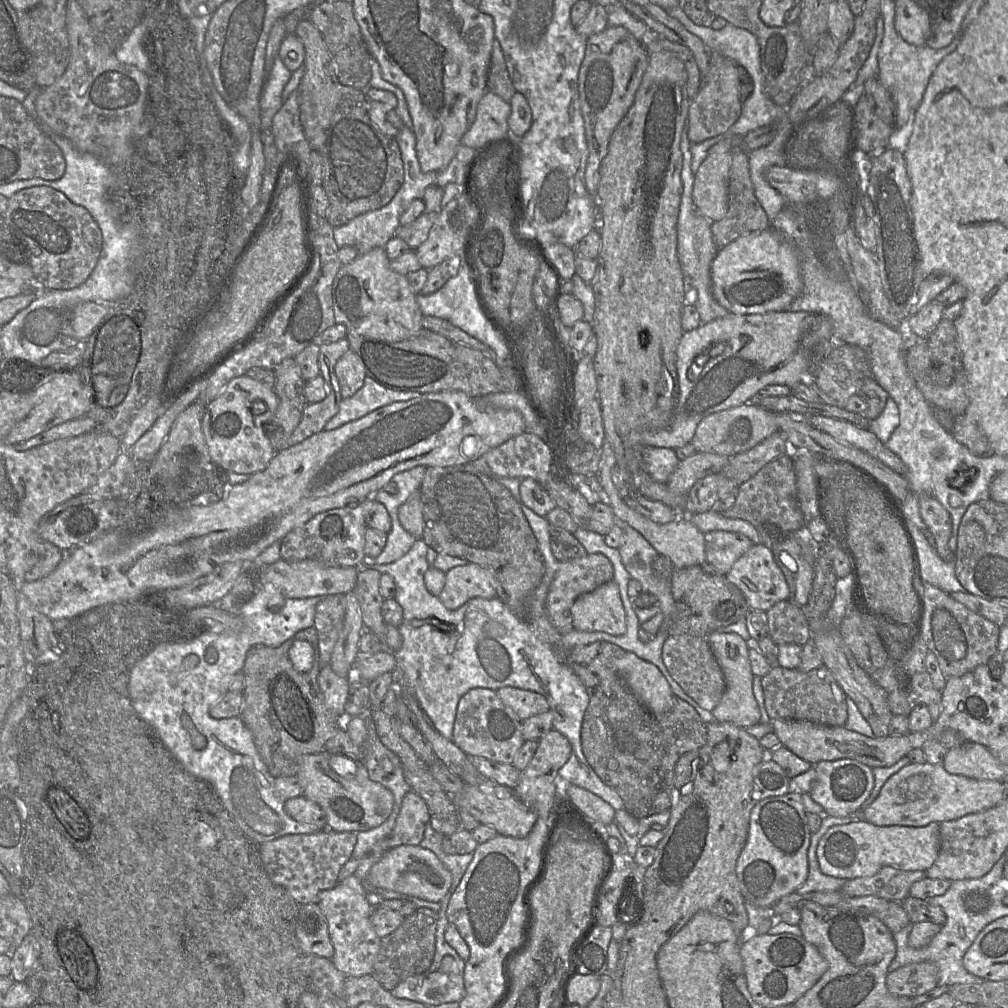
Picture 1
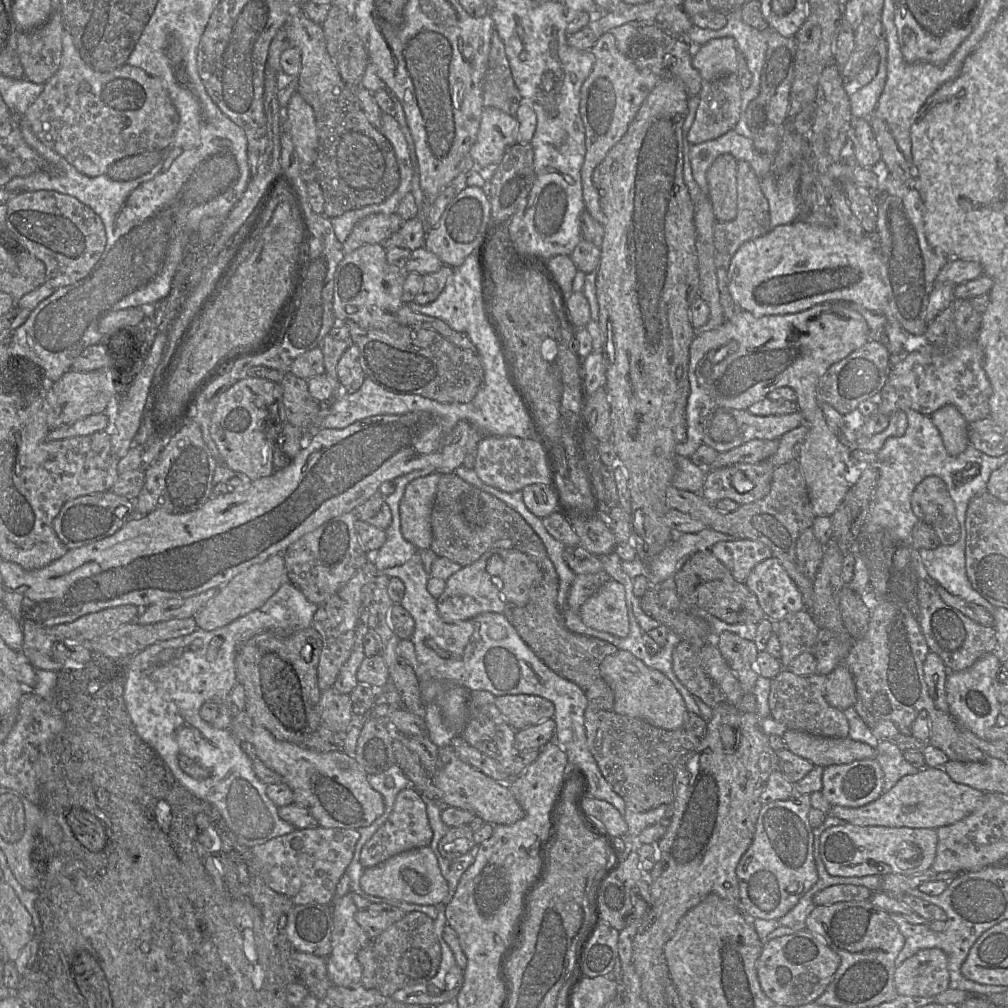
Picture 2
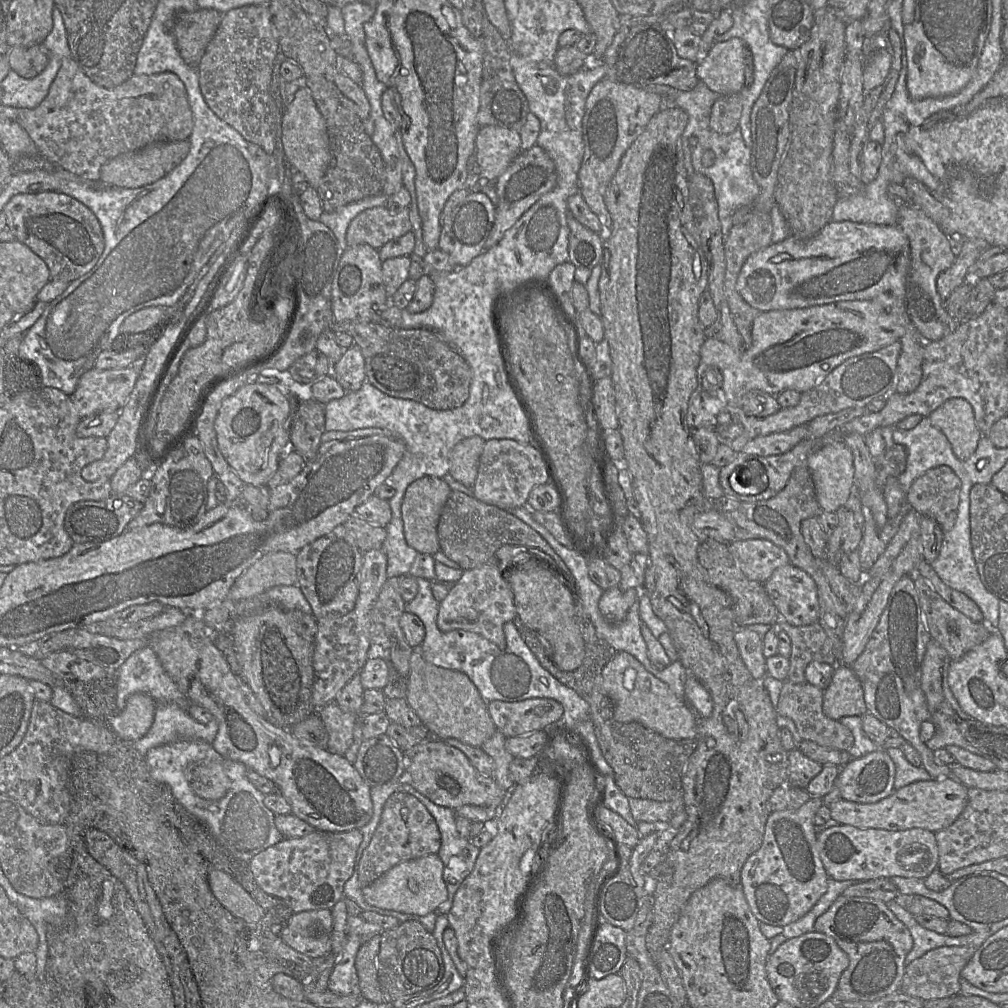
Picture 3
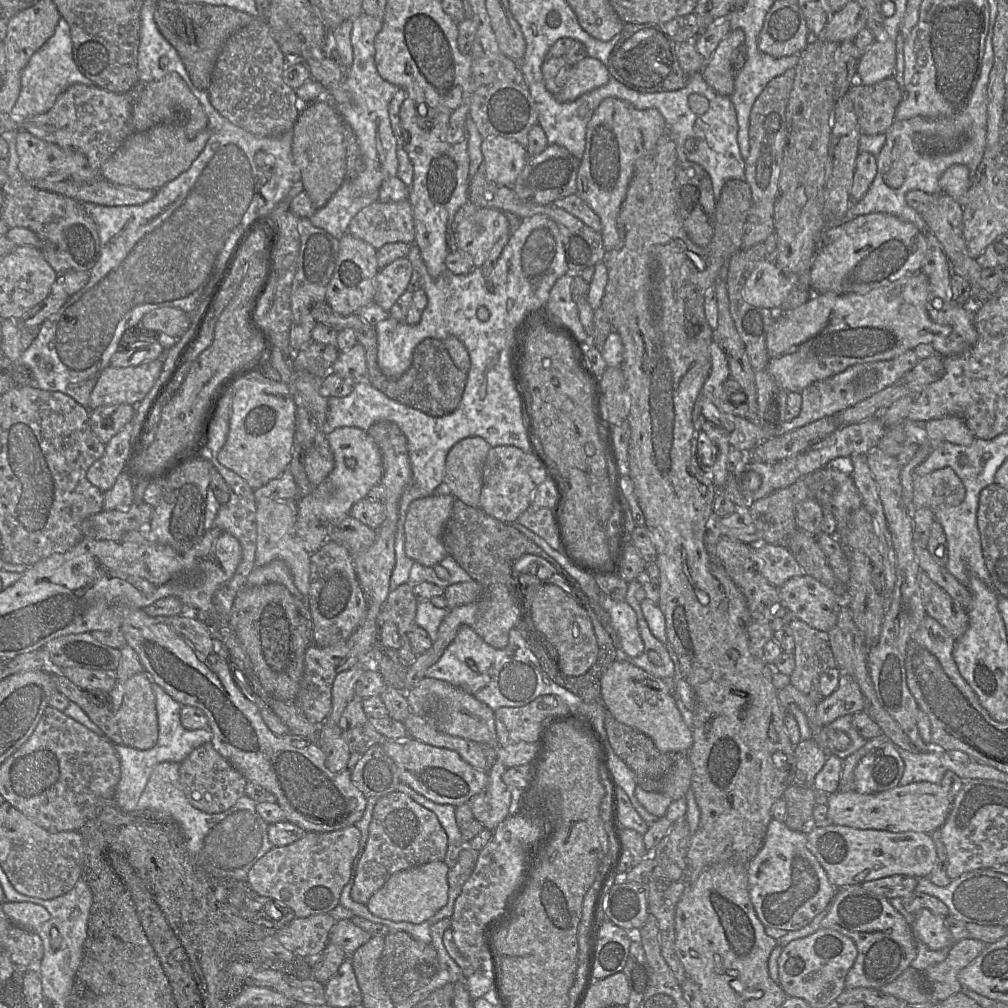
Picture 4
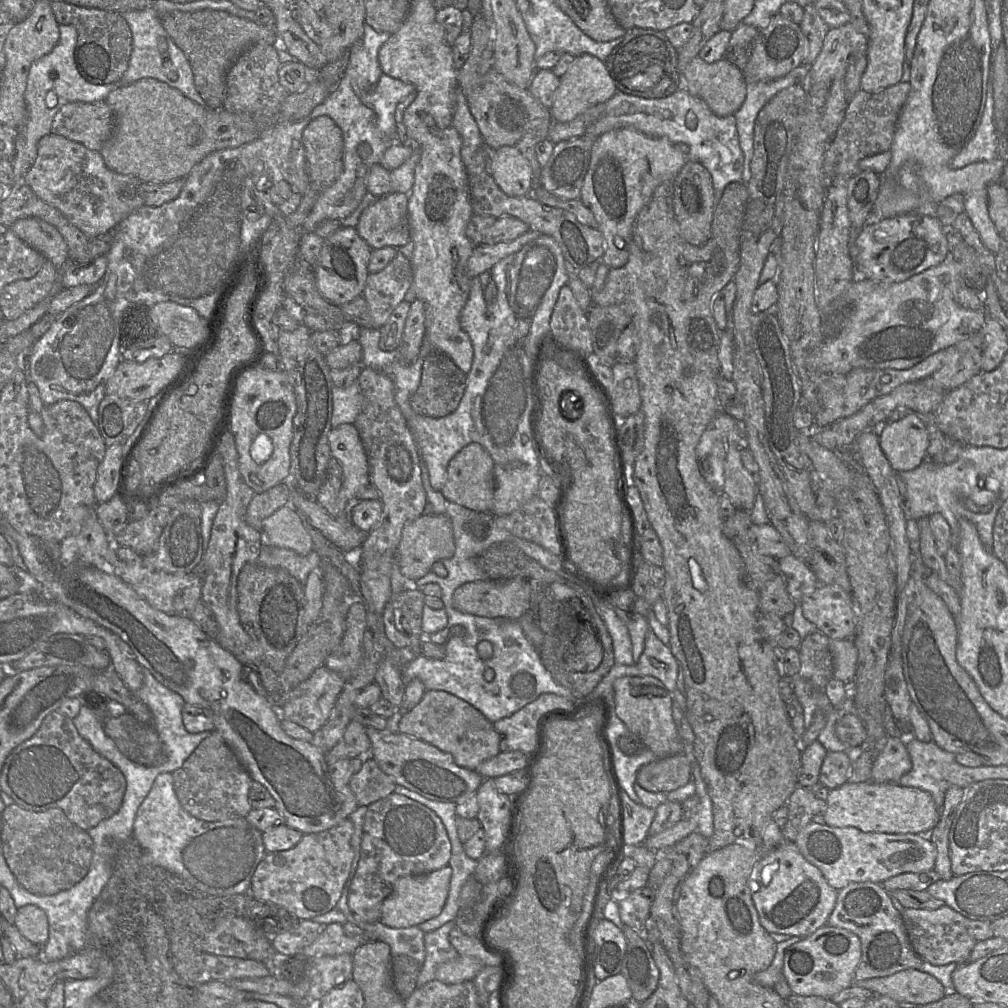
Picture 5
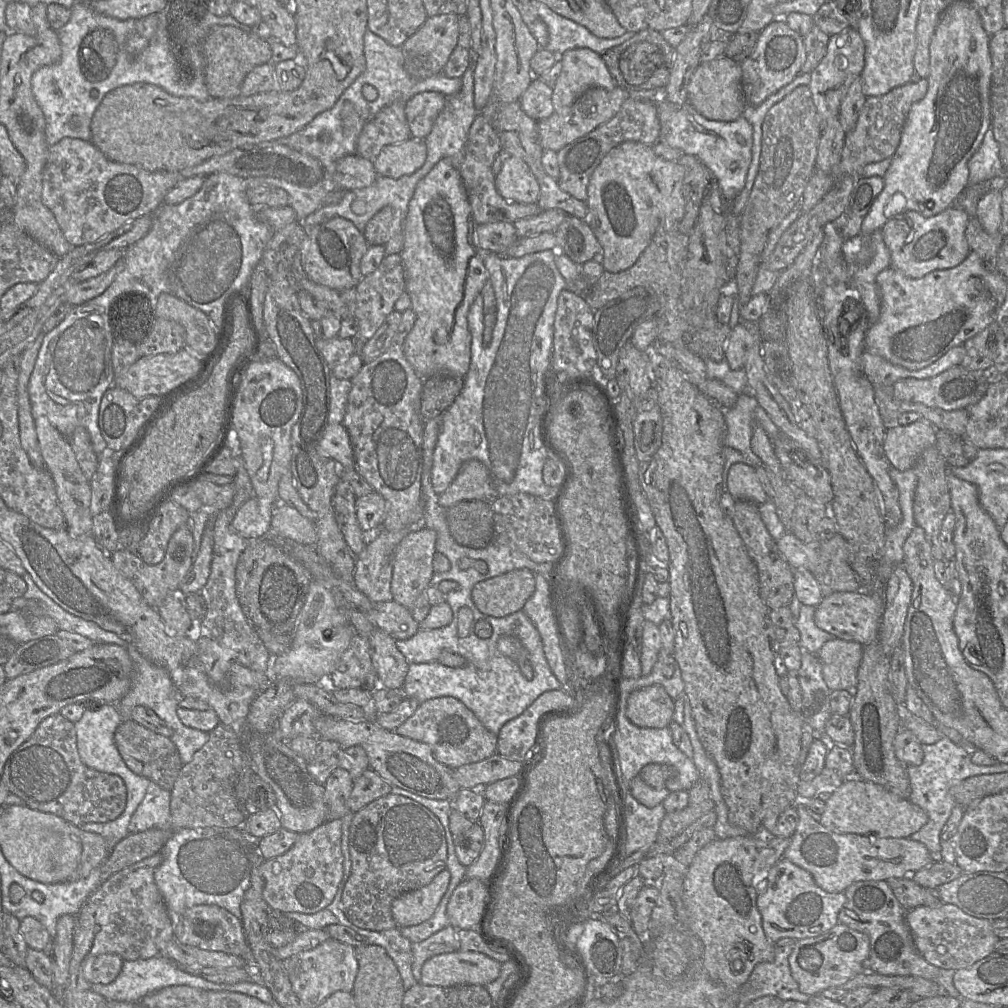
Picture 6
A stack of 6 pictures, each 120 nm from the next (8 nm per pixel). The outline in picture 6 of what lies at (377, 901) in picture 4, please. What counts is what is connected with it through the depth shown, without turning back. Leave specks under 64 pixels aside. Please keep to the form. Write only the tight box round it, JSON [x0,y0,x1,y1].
[391,869,450,928]

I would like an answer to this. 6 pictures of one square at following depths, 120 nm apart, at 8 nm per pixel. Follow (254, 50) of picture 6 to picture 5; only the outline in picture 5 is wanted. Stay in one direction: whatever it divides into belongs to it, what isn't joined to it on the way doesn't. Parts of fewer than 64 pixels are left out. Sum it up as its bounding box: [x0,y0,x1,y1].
[161,10,277,110]

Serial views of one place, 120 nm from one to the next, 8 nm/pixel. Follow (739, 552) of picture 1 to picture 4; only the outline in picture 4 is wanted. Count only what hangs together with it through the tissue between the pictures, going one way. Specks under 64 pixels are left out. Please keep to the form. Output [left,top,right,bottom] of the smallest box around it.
[752,543,804,588]

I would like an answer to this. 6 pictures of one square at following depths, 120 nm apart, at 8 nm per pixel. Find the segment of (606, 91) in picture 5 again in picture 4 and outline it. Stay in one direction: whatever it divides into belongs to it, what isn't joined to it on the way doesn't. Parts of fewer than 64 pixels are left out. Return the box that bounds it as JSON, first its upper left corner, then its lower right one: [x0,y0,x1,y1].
[555,56,610,103]

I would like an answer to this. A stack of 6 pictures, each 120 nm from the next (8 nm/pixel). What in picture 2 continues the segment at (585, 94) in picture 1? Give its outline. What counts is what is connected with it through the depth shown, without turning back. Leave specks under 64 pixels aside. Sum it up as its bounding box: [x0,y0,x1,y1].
[580,32,661,226]

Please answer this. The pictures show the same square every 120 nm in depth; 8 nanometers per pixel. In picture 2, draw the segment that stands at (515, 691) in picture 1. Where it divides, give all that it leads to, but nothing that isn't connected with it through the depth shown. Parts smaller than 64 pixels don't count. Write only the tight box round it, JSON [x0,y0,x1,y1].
[495,695,555,731]

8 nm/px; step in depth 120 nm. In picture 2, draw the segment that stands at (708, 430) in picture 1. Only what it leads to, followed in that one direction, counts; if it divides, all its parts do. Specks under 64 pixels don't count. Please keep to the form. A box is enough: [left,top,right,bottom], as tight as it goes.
[702,407,803,453]

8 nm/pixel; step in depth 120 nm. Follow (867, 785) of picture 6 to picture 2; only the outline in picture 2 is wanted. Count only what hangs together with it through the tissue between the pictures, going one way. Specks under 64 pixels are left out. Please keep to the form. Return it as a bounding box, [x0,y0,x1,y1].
[827,767,985,829]

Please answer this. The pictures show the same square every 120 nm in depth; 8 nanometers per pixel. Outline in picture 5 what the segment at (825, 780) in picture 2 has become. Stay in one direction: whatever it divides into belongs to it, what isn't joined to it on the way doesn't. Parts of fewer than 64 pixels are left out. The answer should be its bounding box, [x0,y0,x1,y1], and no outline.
[871,737,912,783]

